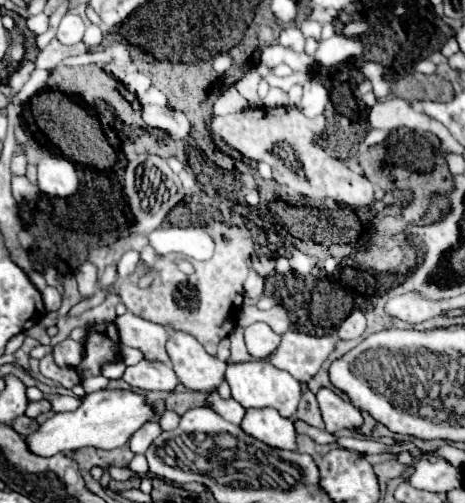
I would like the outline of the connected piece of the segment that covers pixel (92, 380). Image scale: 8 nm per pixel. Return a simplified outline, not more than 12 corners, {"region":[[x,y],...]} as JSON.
{"region":[[97,375],[83,379],[85,393],[105,389],[111,379]]}

